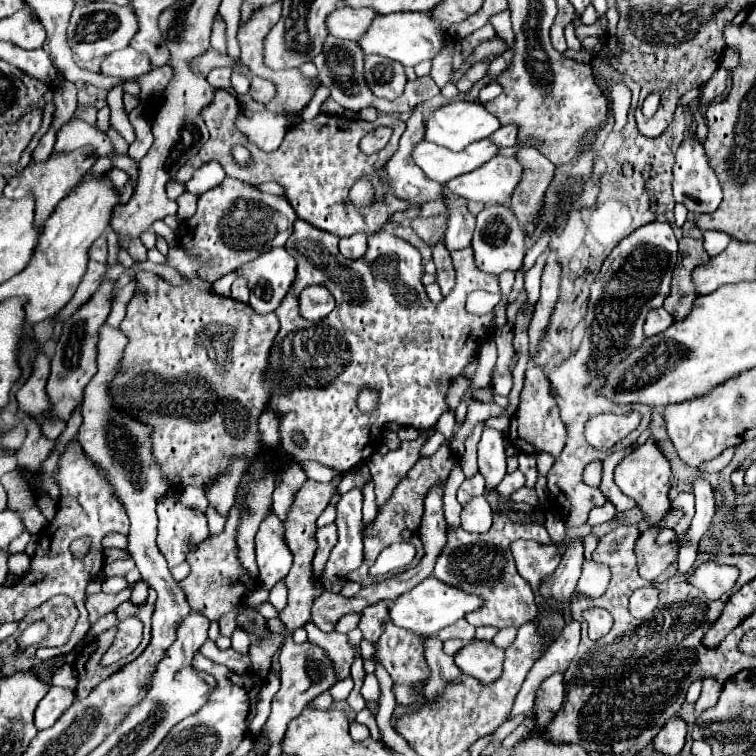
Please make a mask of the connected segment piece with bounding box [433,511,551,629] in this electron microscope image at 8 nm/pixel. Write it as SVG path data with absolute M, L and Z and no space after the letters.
M495 511L493 527L485 535L471 535L463 529L447 531L447 535L449 535L447 545L437 559L433 575L447 585L455 585L457 589L479 593L479 597L485 599L483 609L469 613L465 617L473 627L485 627L485 625L491 625L497 629L521 627L537 617L537 607L533 603L531 587L519 577L509 545L515 539L535 539L535 541L551 543L545 527L531 521L511 519L507 517L507 513Z

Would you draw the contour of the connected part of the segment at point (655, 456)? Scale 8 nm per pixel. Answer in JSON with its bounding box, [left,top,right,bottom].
[615,437,671,532]

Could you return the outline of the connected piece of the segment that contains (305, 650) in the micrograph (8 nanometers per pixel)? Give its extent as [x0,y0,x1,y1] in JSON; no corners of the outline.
[261,619,337,747]

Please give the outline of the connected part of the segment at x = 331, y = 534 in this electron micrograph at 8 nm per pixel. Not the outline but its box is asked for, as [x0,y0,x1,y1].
[313,523,337,575]

